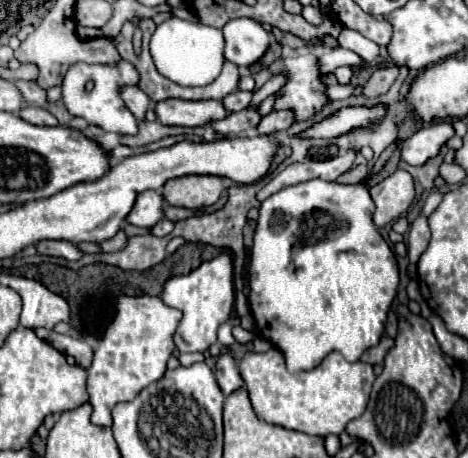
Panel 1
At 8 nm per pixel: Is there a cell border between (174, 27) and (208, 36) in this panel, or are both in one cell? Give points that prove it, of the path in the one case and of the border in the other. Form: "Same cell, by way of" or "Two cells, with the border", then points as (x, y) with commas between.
Same cell, by way of (191, 35)

